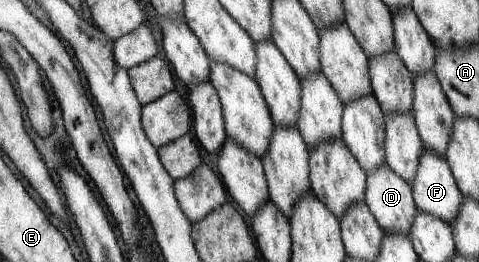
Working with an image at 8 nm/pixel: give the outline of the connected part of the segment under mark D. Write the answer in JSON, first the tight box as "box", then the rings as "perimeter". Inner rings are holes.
{"box":[363,162,418,236],"perimeter":[[[386,162],[381,167],[366,174],[368,174],[368,185],[366,185],[363,202],[373,211],[374,216],[376,216],[384,231],[409,236],[410,229],[413,228],[413,222],[418,212],[411,184],[396,174]]]}

